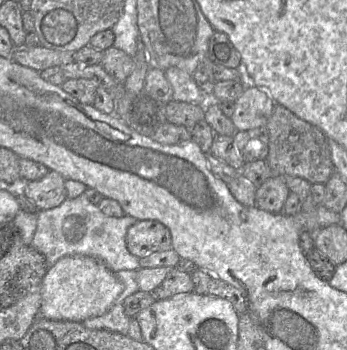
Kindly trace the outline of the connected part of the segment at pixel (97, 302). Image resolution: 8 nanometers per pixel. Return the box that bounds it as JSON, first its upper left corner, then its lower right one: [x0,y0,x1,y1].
[40,256,123,322]

